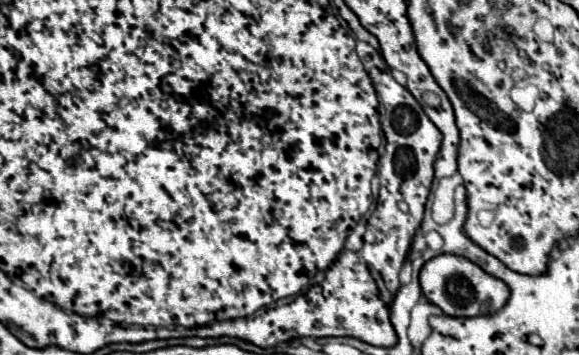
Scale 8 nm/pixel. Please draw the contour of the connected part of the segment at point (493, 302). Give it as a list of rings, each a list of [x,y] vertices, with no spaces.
[[[439,253],[437,257],[429,259],[421,269],[419,281],[421,281],[423,295],[431,303],[441,307],[445,315],[451,315],[451,317],[475,317],[475,315],[495,313],[507,303],[511,295],[505,281],[483,271],[473,261],[453,253]]]

